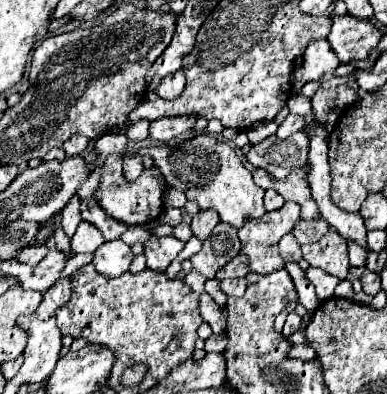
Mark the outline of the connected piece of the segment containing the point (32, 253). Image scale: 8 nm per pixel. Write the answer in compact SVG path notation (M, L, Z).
M31 246L31 248L23 248L19 252L17 260L23 262L23 264L37 264L45 254L47 254L47 248L45 246Z

